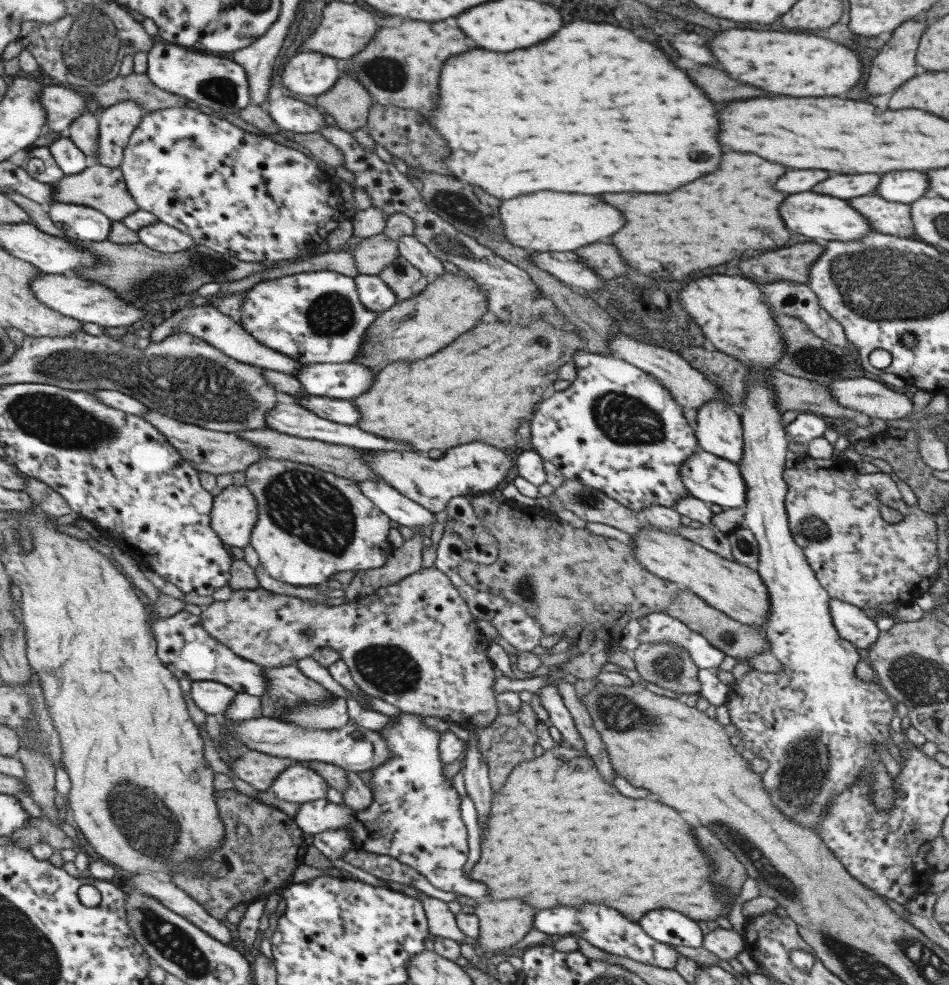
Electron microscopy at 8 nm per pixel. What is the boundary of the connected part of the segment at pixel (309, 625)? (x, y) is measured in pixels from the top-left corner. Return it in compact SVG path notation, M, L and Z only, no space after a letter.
M435 566L424 567L397 584L342 605L312 603L259 587L234 591L228 600L215 600L202 607L200 616L201 625L213 639L221 641L237 656L266 669L295 665L311 657L317 648L330 647L348 665L360 690L397 706L404 713L439 716L448 723L465 723L478 730L489 727L500 715L492 689L496 682L494 666L487 656L490 641L479 631L477 619L448 576Z

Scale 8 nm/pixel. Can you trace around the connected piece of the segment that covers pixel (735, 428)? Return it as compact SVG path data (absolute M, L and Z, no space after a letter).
M706 401L697 409L699 446L710 454L739 464L743 455L743 424L737 408L722 401Z

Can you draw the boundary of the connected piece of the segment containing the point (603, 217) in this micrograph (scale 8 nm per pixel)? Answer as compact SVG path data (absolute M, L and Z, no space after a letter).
M536 192L528 196L504 199L499 215L506 238L520 248L538 252L570 252L608 238L624 226L624 216L596 196L566 192Z

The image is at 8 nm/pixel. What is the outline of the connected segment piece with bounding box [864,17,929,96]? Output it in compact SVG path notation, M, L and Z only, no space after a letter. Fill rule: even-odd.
M919 17L912 22L906 22L896 28L890 38L890 42L882 48L882 52L874 58L872 66L870 66L870 76L866 78L866 84L864 84L864 90L868 90L870 94L874 96L882 96L882 94L888 94L888 92L894 92L898 86L902 86L906 80L910 80L913 76L916 76L918 68L916 68L916 54L920 46L920 38L922 33L928 27L929 22L924 18ZM880 68L880 70L878 70Z

